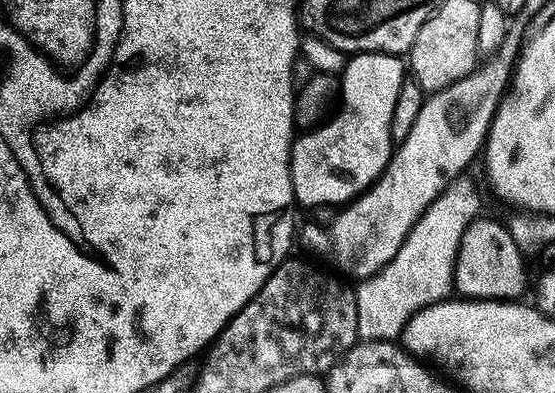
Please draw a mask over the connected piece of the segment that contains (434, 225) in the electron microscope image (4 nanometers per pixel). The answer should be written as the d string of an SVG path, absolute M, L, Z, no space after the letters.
M470 175L452 179L448 187L416 219L400 251L380 270L357 286L358 336L363 341L394 341L421 309L447 300L454 289L454 260L464 231L479 216L482 201Z

